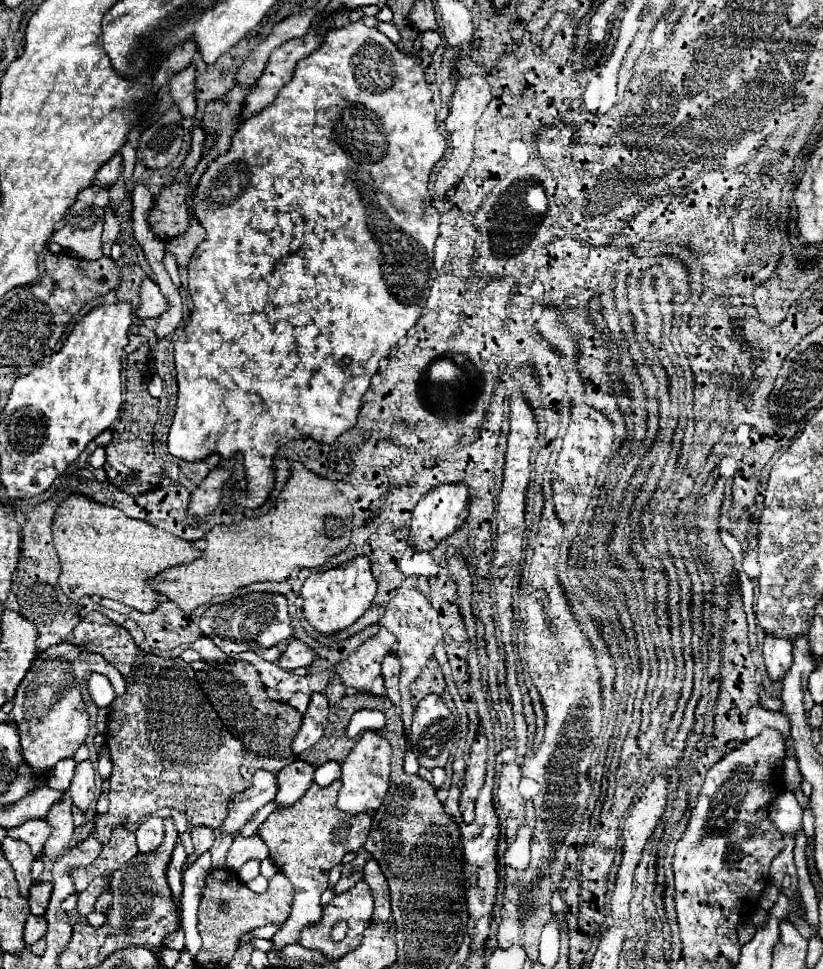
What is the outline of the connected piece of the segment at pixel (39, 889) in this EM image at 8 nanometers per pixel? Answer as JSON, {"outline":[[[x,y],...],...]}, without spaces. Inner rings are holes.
{"outline":[[[32,883],[30,895],[28,895],[28,905],[32,915],[42,915],[46,911],[50,893],[52,893],[52,883]]]}

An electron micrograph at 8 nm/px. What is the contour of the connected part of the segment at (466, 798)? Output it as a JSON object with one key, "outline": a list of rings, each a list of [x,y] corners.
{"outline":[[[478,733],[476,741],[470,749],[470,763],[464,773],[464,787],[460,793],[460,811],[464,823],[470,823],[474,819],[474,801],[484,785],[484,773],[486,773],[486,739]]]}

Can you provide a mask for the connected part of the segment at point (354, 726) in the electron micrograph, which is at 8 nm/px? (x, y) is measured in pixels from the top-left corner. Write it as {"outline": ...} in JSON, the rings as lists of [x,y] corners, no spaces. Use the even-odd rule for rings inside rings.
{"outline":[[[362,709],[362,711],[356,711],[352,715],[352,721],[348,725],[348,737],[354,739],[366,731],[378,731],[386,725],[386,717],[384,713],[380,711],[368,711],[368,709]]]}

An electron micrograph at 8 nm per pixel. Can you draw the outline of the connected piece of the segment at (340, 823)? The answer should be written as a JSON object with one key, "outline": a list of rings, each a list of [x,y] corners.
{"outline":[[[334,781],[328,787],[312,783],[312,787],[292,807],[276,809],[258,829],[258,835],[270,849],[270,859],[280,869],[280,873],[284,873],[292,881],[296,889],[292,915],[272,939],[276,951],[282,951],[286,945],[298,943],[300,929],[320,919],[320,895],[328,887],[330,869],[338,865],[346,853],[362,849],[370,833],[372,819],[368,815],[344,815],[336,809],[338,789],[340,781]]]}

